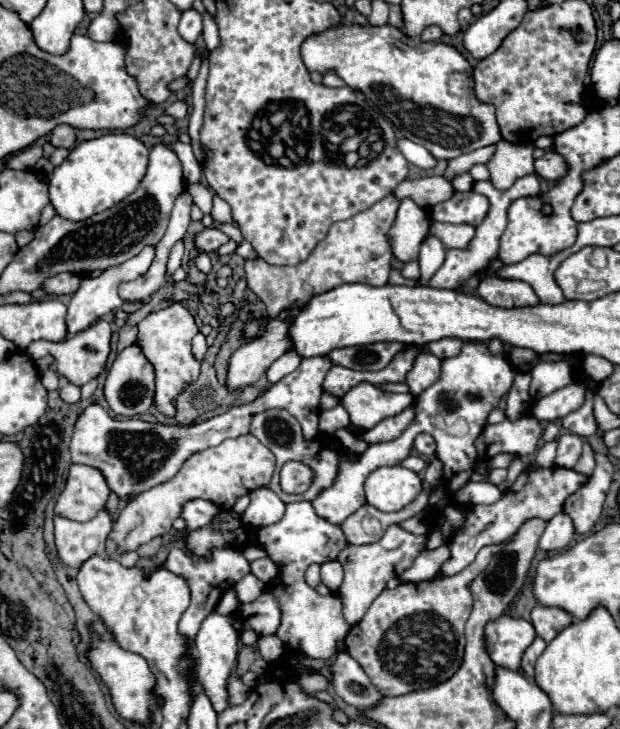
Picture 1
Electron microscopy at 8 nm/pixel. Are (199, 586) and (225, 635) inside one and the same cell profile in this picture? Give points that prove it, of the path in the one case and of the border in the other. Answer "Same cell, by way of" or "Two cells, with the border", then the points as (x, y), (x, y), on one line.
Two cells, with the border (194, 655), (197, 632), (200, 630), (201, 624), (204, 622), (204, 619), (206, 619), (208, 615), (211, 615), (216, 610)

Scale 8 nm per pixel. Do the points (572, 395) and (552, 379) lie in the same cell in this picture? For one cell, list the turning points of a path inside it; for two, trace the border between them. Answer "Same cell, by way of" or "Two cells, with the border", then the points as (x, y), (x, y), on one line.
Two cells, with the border (532, 403), (538, 402), (546, 395), (551, 395), (554, 391), (559, 391), (562, 387), (567, 387), (575, 380)

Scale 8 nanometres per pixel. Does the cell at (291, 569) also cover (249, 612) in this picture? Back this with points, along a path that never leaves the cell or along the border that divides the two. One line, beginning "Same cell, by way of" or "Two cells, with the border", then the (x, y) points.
Two cells, with the border (268, 588), (272, 592), (272, 595), (275, 595), (276, 601), (279, 603), (280, 606), (281, 621), (275, 636)

